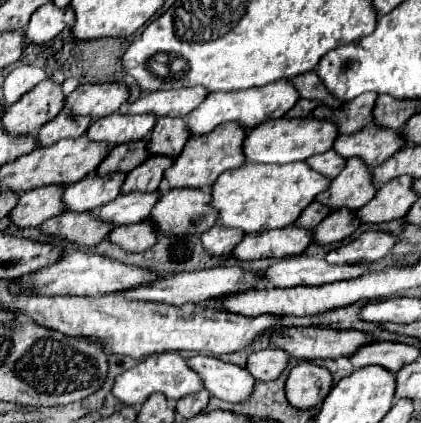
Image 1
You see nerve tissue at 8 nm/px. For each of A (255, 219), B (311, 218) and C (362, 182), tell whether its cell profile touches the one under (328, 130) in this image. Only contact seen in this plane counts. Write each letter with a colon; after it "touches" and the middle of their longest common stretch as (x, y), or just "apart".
A: touches (274, 163)
B: apart
C: apart

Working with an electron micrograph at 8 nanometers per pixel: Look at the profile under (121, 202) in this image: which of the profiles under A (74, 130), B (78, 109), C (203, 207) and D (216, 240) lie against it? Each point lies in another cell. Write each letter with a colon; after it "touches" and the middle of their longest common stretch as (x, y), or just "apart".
A: apart
B: apart
C: touches (153, 205)
D: apart

